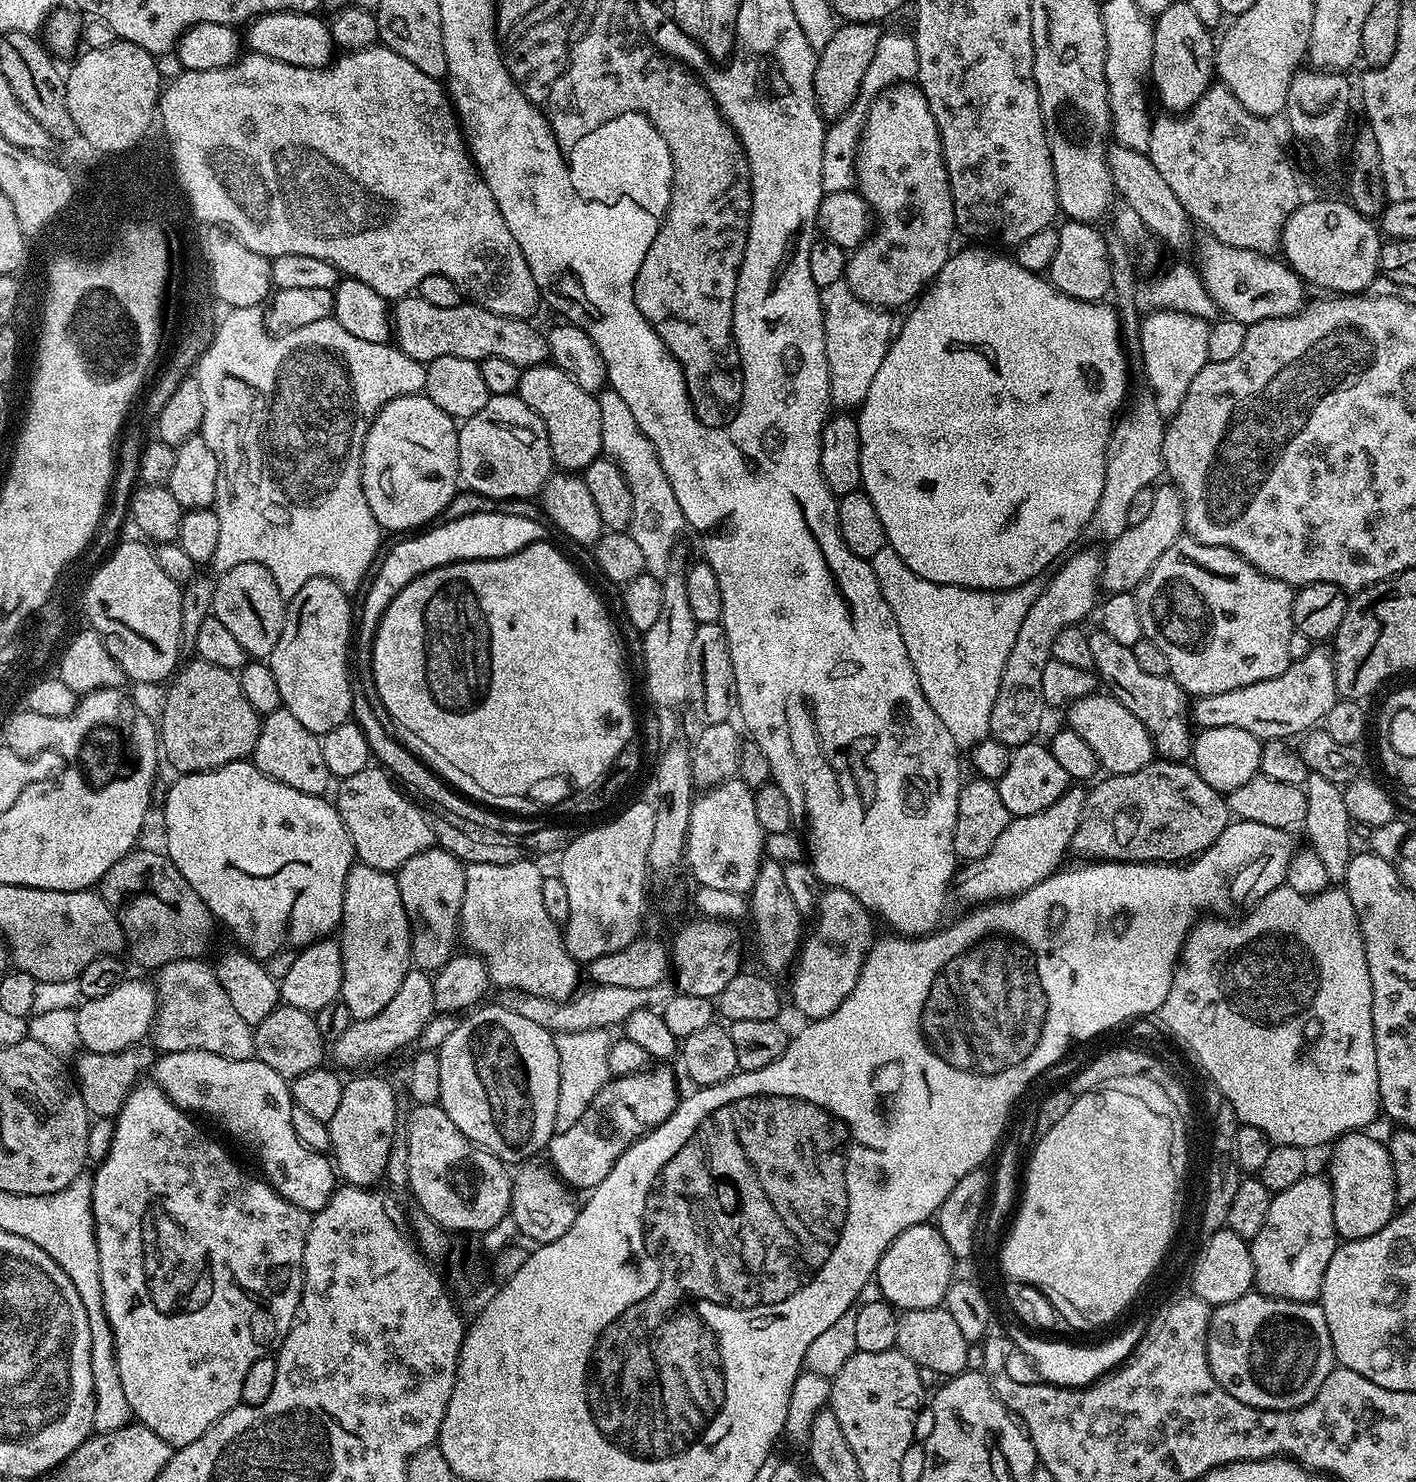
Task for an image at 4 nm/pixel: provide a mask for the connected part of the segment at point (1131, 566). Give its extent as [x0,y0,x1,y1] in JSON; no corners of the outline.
[1100,483,1185,594]

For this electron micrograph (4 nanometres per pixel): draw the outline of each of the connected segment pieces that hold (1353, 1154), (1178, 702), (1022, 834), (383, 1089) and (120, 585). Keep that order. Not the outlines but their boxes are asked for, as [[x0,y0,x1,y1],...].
[[1330,1130,1398,1241],[1088,630,1194,762],[954,786,1085,906],[327,1074,398,1188],[84,543,182,685]]

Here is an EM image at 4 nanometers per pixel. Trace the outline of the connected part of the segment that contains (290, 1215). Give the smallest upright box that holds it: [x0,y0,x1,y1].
[92,1082,312,1450]

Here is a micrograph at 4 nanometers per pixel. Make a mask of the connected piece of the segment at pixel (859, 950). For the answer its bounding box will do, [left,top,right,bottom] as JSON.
[790,887,872,1021]

